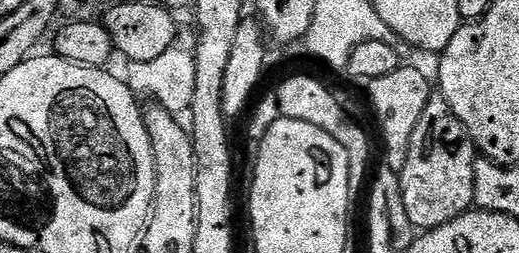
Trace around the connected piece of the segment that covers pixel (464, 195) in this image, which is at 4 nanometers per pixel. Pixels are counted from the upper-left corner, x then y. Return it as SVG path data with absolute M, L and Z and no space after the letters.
M441 93L432 94L413 128L413 137L409 137L405 169L398 171L403 212L420 232L445 225L475 207L473 169L476 158L477 148L466 125L453 113Z

